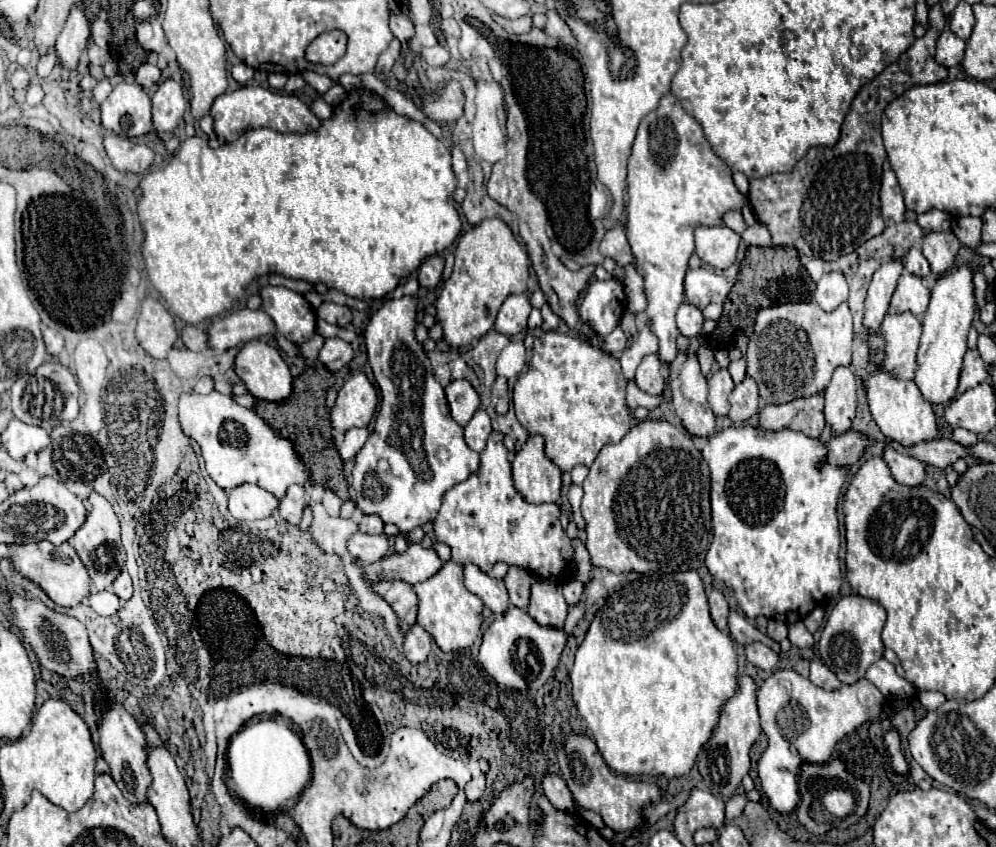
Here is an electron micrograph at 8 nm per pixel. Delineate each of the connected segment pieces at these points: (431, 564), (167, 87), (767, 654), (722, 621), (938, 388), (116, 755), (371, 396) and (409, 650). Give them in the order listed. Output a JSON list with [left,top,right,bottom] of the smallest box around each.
[[365,543,443,585],[151,79,185,133],[745,643,779,671],[709,589,729,631],[915,263,975,403],[99,703,153,805],[331,373,379,431],[403,625,431,663]]

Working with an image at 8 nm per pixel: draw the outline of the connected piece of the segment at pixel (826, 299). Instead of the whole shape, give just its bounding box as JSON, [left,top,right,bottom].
[815,271,849,311]

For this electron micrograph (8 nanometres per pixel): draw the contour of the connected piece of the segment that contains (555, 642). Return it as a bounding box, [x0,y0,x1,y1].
[478,607,569,689]

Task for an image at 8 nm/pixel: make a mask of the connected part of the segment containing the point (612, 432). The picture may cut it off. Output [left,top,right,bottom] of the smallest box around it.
[513,331,631,471]

